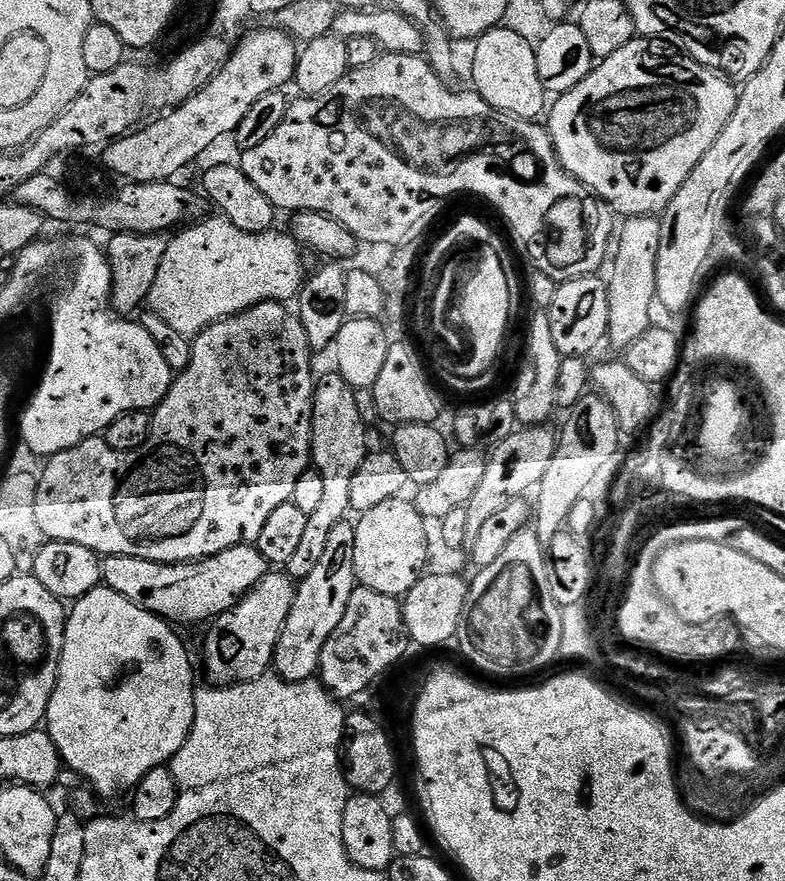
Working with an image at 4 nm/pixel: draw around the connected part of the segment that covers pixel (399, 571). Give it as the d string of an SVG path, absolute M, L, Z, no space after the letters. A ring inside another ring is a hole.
M401 498L382 502L355 521L354 566L361 588L402 598L420 581L428 564L428 528L415 503ZM428 527L428 528L427 528ZM424 568L424 569L423 569Z

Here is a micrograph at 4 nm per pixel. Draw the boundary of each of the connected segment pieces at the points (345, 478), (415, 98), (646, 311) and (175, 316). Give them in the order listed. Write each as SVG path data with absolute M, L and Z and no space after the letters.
M329 371L329 376L319 377L314 406L312 407L312 459L311 467L322 474L323 497L322 503L308 516L306 531L298 546L294 558L286 565L286 571L291 579L299 582L318 570L318 562L326 551L330 534L334 526L345 523L352 512L350 502L350 482L354 482L354 474L358 474L358 466L370 451L368 445L369 425L365 424L362 414L358 411L357 389L346 382L339 372Z
M389 52L382 54L374 66L362 66L353 68L326 94L321 96L305 96L296 98L289 103L286 118L282 118L282 126L262 142L262 146L254 146L254 150L240 152L238 163L240 169L270 198L270 202L281 213L295 214L298 212L317 212L326 214L332 220L342 222L346 230L356 235L357 241L364 244L385 244L388 250L395 250L401 245L409 243L415 232L420 232L440 211L444 208L444 199L447 196L460 196L463 192L469 192L472 196L481 196L489 200L498 211L504 215L516 244L528 255L528 260L533 264L535 271L542 275L549 275L557 282L582 278L583 276L595 276L601 270L604 263L609 263L610 249L614 244L614 237L618 232L618 214L611 206L600 197L594 195L582 182L578 182L561 166L556 157L556 147L552 144L552 135L548 133L543 123L535 120L523 120L517 116L506 114L502 110L493 108L483 100L474 90L468 92L455 92L448 88L449 81L439 76L428 63L424 56L411 56L410 54L394 54Z
M634 216L623 221L614 244L614 264L612 280L607 281L610 294L610 326L608 340L616 343L620 350L627 350L636 340L642 338L649 328L653 327L652 306L657 303L656 267L658 266L658 250L662 242L662 224L656 216Z
M210 216L177 231L169 239L168 249L162 258L158 278L154 278L150 297L151 311L166 318L166 322L170 322L170 326L174 326L178 334L189 338L194 338L202 330L217 324L219 320L245 312L254 304L264 304L268 300L295 301L306 279L304 260L300 257L302 248L297 244L295 236L279 230L250 234L246 230L238 230L238 226L234 226L234 222L230 222L225 216Z

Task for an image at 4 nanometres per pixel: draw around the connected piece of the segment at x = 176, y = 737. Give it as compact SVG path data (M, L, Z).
M103 586L90 590L90 594L75 601L67 613L62 658L54 694L50 698L48 707L46 731L48 737L54 742L54 746L60 751L61 761L67 767L77 771L90 786L92 783L93 790L100 796L116 796L119 792L131 793L136 784L142 782L142 778L146 778L146 774L150 774L150 770L165 767L171 762L178 754L178 750L182 750L182 746L190 734L196 713L194 698L198 681L196 681L195 674L192 673L192 660L188 657L188 648L180 641L180 636L175 631L179 632L169 621L162 619L161 616L155 616L154 613L142 606L134 606L134 602L130 602L130 598L122 598L122 594Z

